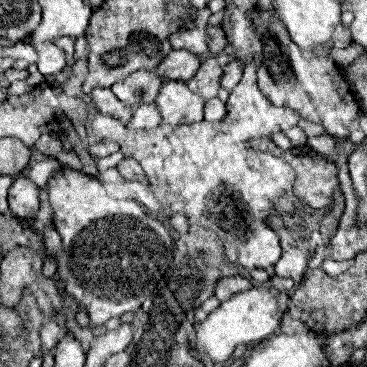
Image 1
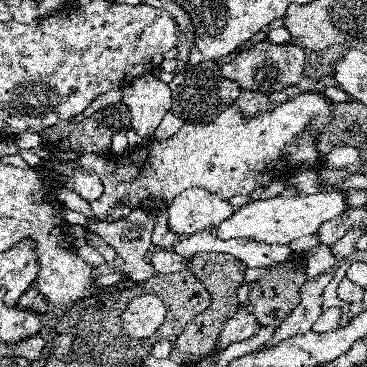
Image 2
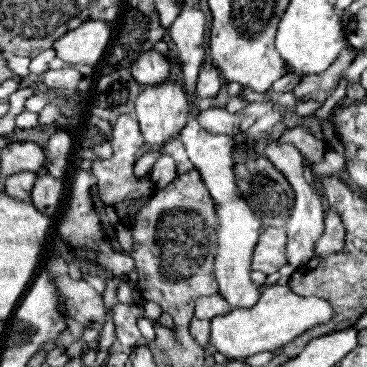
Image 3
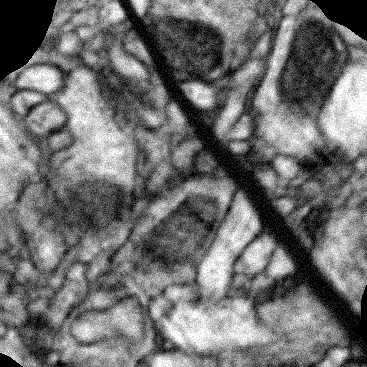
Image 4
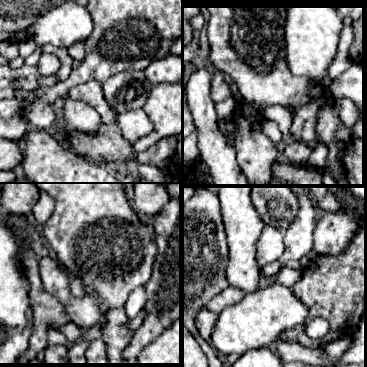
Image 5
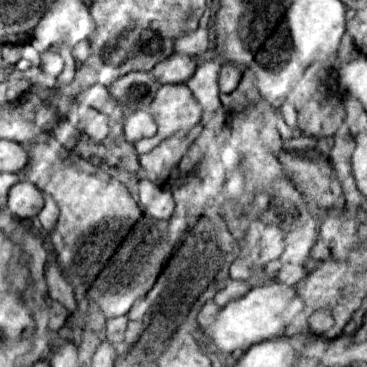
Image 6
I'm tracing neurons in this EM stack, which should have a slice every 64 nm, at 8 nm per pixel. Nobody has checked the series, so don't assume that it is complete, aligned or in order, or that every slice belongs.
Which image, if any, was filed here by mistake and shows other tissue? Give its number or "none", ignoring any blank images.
2

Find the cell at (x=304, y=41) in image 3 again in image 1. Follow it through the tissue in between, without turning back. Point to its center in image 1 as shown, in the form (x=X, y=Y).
(x=310, y=15)

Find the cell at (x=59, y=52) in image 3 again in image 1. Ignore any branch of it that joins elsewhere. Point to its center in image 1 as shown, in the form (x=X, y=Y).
(x=63, y=14)

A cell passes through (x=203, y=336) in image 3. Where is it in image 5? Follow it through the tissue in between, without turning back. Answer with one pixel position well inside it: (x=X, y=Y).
(x=205, y=322)

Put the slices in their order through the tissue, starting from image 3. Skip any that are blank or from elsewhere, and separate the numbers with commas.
3, 4, 5, 6, 1

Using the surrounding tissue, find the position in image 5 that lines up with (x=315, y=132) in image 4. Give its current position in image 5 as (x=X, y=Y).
(x=283, y=75)

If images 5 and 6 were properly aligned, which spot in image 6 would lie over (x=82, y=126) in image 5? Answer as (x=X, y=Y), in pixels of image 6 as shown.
(x=85, y=128)

